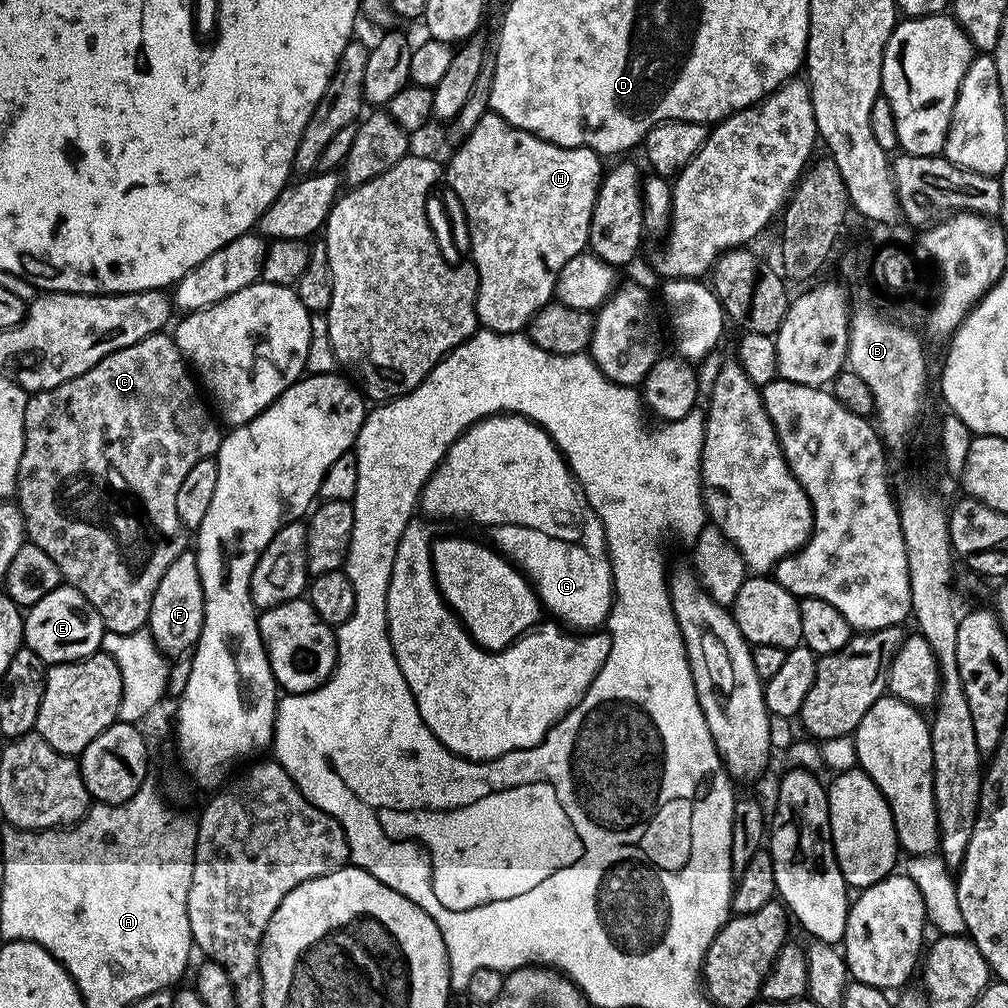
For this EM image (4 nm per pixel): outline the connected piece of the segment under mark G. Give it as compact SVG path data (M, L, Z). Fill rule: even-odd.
M598 518L587 521L583 539L579 542L554 538L534 530L530 526L494 524L487 529L491 547L522 570L524 576L534 585L541 605L548 608L560 620L573 624L576 630L596 630L607 621L612 612L614 593L612 590L612 560L608 557L608 543L604 540L604 523Z

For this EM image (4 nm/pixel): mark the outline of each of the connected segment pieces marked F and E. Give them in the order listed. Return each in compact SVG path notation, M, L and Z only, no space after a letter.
M185 550L170 562L154 598L150 602L150 614L146 631L152 636L157 650L168 658L184 658L195 649L204 625L204 595L202 574L198 574L198 558L195 551Z
M61 586L50 590L42 602L27 609L24 616L24 644L44 660L45 665L68 664L72 660L84 660L87 656L101 651L105 634L102 618L86 602L76 588Z

